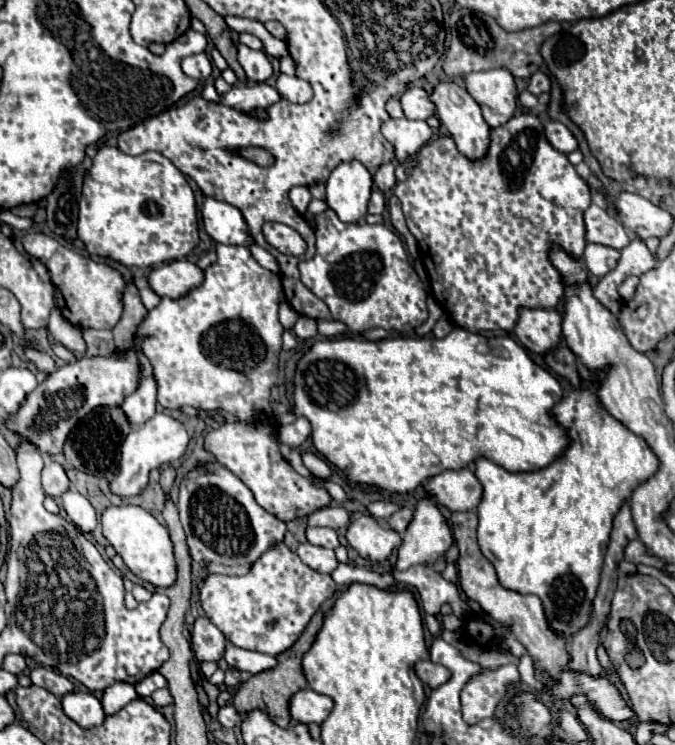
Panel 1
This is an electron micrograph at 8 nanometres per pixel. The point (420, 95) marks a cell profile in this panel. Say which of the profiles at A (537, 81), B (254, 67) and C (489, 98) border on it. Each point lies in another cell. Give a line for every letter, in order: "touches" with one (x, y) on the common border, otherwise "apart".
A: apart
B: apart
C: apart

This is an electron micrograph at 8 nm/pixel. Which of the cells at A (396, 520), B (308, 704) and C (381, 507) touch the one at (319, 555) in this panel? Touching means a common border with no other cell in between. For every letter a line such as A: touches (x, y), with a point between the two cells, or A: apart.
A: apart
B: apart
C: apart

